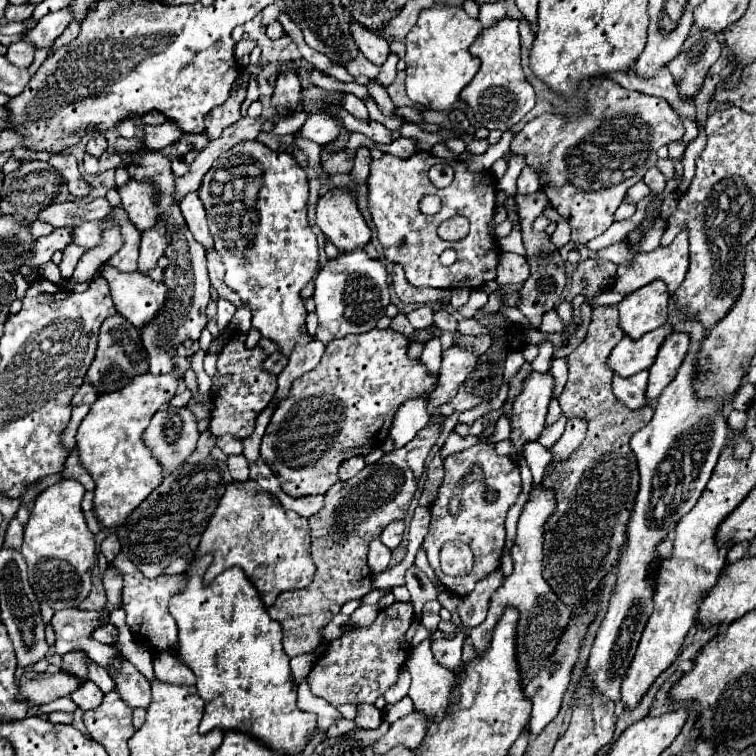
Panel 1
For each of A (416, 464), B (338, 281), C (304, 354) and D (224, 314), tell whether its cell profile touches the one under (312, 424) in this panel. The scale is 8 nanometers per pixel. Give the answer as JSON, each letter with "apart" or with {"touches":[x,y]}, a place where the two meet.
{"A":{"touches":[330,486]},"B":{"touches":[350,334]},"C":{"touches":[301,376]},"D":"apart"}

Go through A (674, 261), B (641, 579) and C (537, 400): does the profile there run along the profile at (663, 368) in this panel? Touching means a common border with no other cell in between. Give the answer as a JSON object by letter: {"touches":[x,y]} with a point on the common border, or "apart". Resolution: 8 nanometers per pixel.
{"A":"apart","B":{"touches":[679,365]},"C":"apart"}

